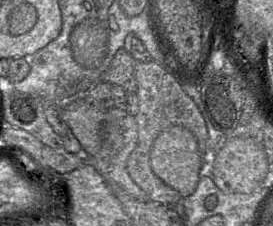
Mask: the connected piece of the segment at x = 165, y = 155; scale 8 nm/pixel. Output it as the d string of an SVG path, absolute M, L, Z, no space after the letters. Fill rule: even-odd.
M169 126L155 139L150 151L150 165L154 174L166 185L178 191L182 198L197 188L205 159L193 133L183 126Z

